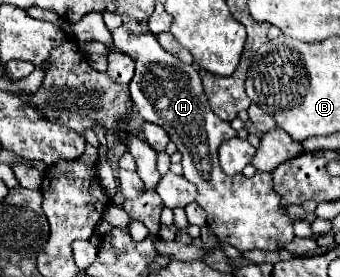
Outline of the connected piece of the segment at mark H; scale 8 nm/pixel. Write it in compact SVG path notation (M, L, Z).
M126 27L112 31L114 47L130 55L136 63L136 73L130 81L130 95L136 111L144 121L162 125L182 153L184 177L198 187L196 203L208 213L208 227L222 243L238 251L276 251L294 239L292 223L304 215L296 205L280 209L280 195L274 191L272 175L257 171L252 179L242 173L233 177L224 175L216 159L216 145L224 141L224 133L236 133L228 121L222 121L210 109L202 79L192 65L182 63L176 55L164 51L150 31L136 33Z

